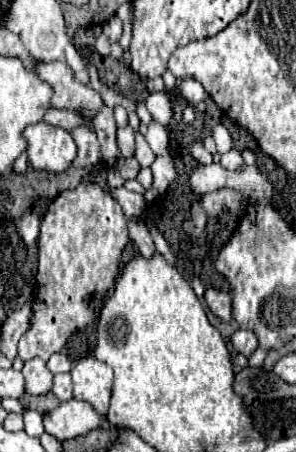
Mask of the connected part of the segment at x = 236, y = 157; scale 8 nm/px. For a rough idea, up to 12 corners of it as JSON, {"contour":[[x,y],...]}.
{"contour":[[235,149],[221,157],[221,165],[237,171],[245,167]]}

